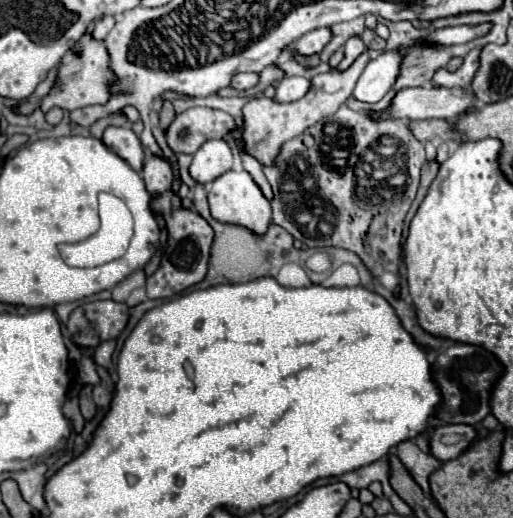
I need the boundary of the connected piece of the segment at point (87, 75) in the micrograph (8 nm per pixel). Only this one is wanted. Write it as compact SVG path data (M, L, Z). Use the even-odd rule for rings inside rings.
M90 30L82 36L82 40L68 50L68 54L62 58L62 68L58 74L58 84L54 86L54 92L42 100L42 112L48 112L52 106L60 106L64 110L84 108L90 104L106 104L110 98L110 92L106 92L106 84L110 82L110 70L106 68L108 56L104 44L98 44L98 40L90 40ZM78 52L78 56L74 56Z

